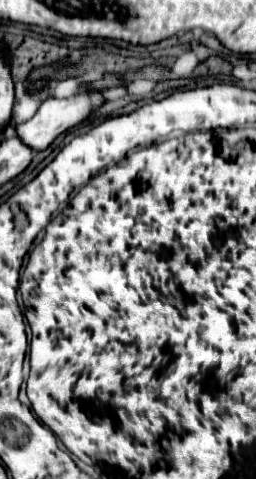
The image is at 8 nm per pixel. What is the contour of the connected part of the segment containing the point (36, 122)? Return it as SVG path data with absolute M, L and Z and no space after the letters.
M82 92L82 94L74 94L70 98L46 98L38 112L34 114L34 118L30 118L28 122L24 124L18 124L16 126L16 134L18 138L30 146L30 150L34 150L34 154L46 150L54 140L56 136L60 136L62 132L66 132L68 128L80 124L92 110L96 110L100 104L104 102L104 94L102 92Z

